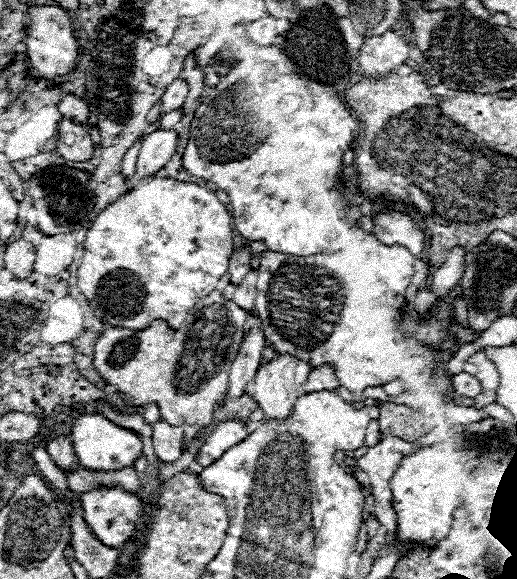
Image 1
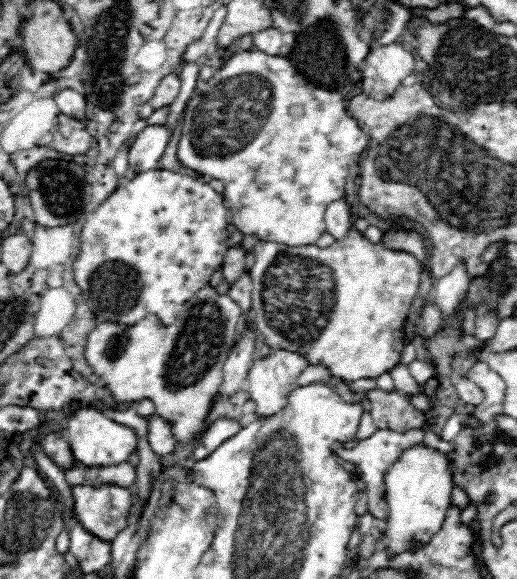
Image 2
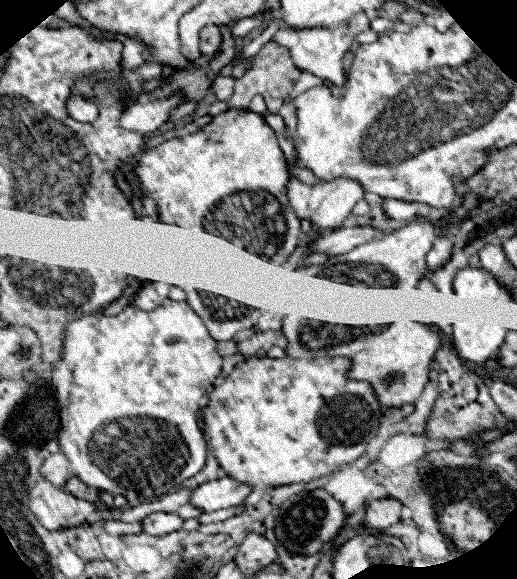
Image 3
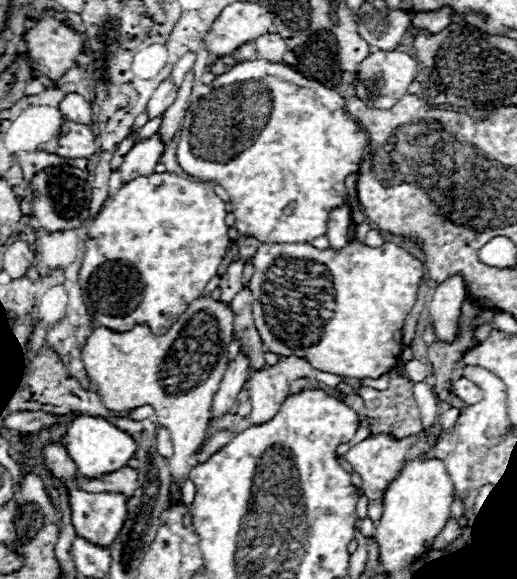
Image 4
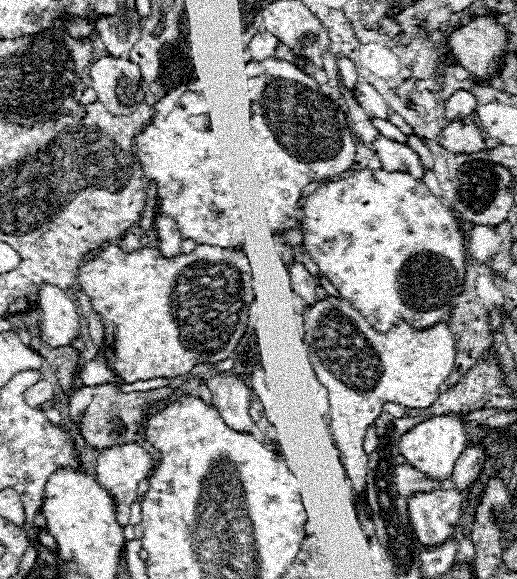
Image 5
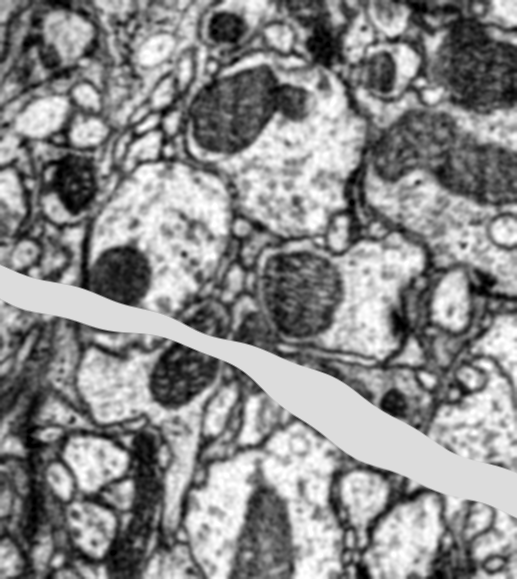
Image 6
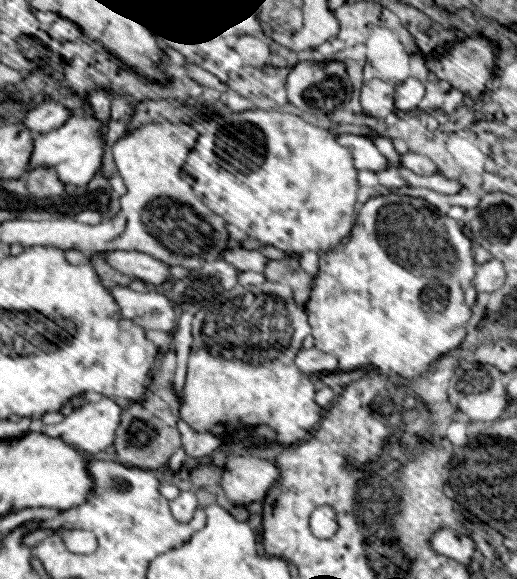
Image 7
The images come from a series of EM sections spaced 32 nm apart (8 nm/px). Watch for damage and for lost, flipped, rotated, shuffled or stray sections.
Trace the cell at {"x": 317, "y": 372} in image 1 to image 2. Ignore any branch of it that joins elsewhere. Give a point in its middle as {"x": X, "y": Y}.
{"x": 314, "y": 373}

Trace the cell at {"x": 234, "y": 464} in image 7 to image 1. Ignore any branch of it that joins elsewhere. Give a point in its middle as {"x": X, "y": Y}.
{"x": 444, "y": 278}

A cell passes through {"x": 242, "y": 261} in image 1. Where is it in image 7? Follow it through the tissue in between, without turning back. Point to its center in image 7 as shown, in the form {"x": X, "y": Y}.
{"x": 244, "y": 260}

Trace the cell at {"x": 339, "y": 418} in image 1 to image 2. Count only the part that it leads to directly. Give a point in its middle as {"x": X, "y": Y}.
{"x": 287, "y": 509}

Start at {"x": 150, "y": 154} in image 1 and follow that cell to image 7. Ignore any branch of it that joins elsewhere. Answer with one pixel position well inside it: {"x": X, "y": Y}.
{"x": 365, "y": 156}

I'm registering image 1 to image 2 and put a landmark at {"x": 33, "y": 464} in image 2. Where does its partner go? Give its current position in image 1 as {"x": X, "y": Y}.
{"x": 38, "y": 473}

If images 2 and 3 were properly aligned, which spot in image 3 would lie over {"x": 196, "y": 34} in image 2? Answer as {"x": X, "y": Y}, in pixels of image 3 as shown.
{"x": 94, "y": 536}

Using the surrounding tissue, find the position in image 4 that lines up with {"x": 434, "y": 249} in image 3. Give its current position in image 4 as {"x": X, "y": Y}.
{"x": 167, "y": 438}

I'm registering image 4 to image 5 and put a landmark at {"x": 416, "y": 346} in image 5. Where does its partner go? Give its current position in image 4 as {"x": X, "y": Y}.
{"x": 121, "y": 352}

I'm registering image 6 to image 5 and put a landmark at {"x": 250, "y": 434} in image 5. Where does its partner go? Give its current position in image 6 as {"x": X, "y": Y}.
{"x": 240, "y": 446}

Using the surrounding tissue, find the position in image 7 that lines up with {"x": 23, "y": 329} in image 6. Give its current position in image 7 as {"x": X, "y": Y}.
{"x": 209, "y": 65}

